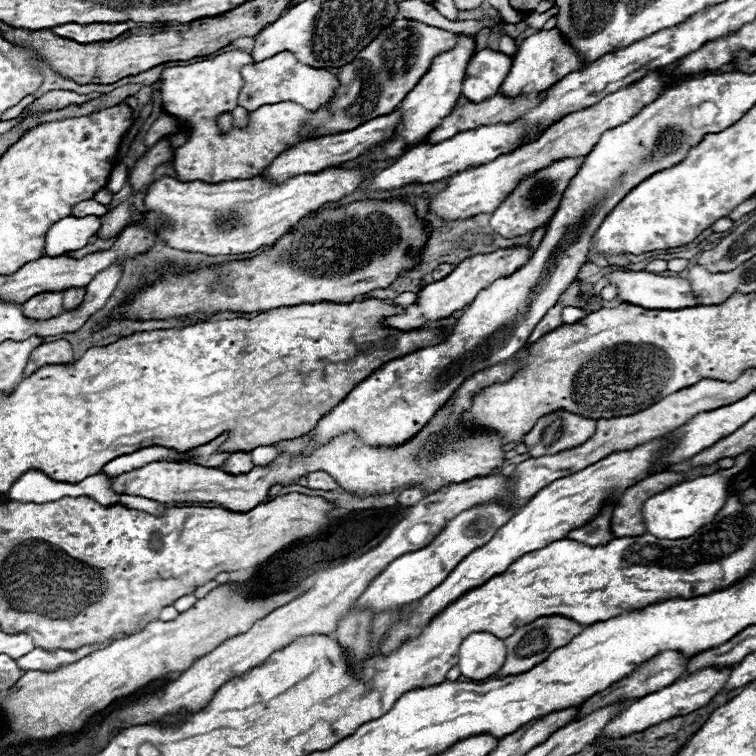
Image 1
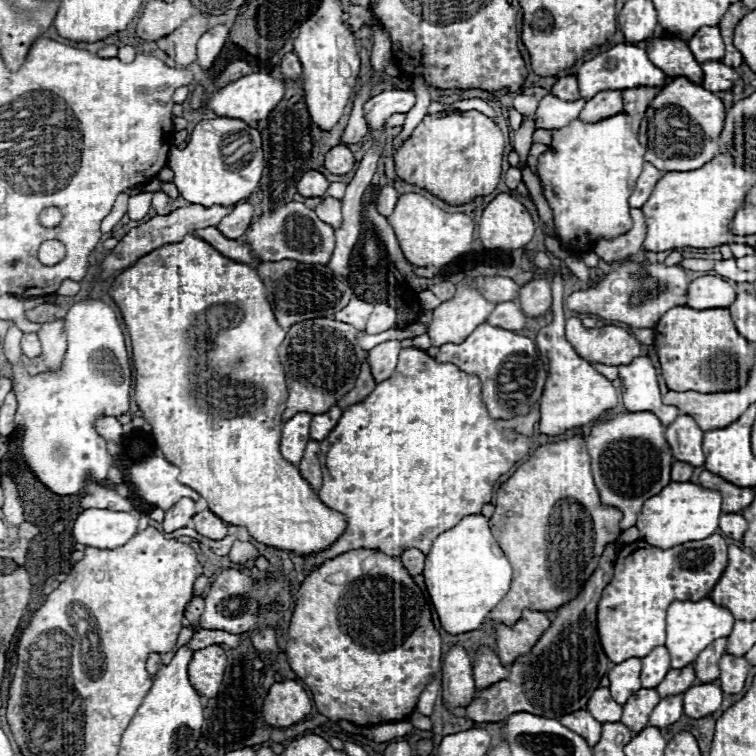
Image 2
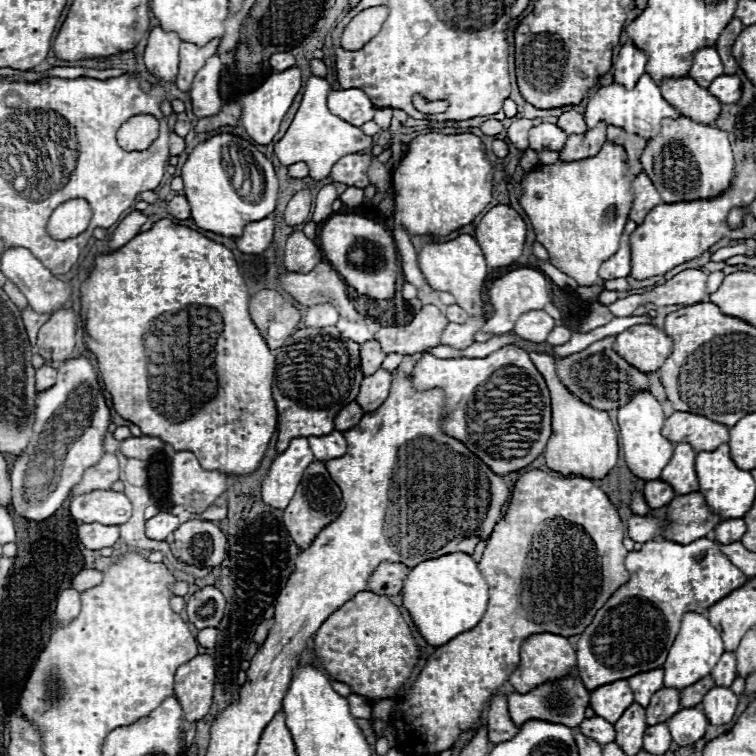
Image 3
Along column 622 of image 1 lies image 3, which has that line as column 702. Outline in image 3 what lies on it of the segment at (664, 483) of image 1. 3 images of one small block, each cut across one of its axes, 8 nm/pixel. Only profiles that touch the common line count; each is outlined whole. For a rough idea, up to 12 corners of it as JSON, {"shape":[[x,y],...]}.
{"shape":[[700,492],[668,504],[664,538],[704,538],[722,522]]}

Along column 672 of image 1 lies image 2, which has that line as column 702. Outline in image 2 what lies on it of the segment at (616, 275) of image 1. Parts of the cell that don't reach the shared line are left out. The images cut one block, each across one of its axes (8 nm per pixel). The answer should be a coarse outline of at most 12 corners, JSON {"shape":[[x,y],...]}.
{"shape":[[722,276],[690,282],[696,310],[730,308],[736,290]]}

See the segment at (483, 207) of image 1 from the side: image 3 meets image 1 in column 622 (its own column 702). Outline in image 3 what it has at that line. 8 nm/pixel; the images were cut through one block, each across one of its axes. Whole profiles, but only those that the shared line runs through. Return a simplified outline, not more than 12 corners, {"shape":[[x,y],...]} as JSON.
{"shape":[[688,76],[664,78],[666,102],[694,122],[712,124],[720,100]]}

